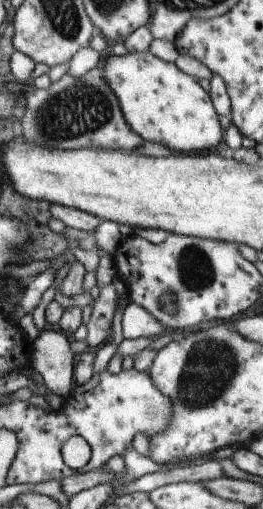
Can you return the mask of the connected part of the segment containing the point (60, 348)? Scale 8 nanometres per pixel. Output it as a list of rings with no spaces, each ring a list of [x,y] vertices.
[[[43,330],[33,337],[31,346],[33,375],[43,380],[45,388],[53,394],[61,394],[62,401],[73,390],[75,357],[69,350],[68,337],[53,330]]]

